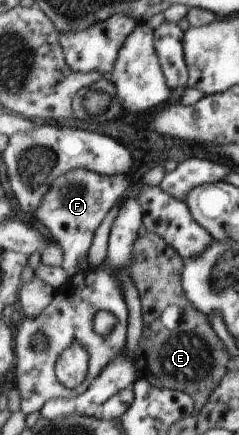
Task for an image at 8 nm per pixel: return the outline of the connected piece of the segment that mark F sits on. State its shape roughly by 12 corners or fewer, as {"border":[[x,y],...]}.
{"border":[[72,168],[36,219],[72,277],[134,178]]}

